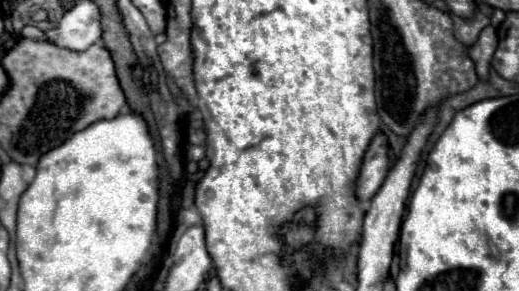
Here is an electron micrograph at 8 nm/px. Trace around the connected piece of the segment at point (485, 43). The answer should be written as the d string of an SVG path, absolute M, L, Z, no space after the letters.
M485 27L479 35L479 39L473 43L468 49L469 57L475 61L477 65L477 75L481 81L489 79L490 63L498 44L497 33L495 27Z

